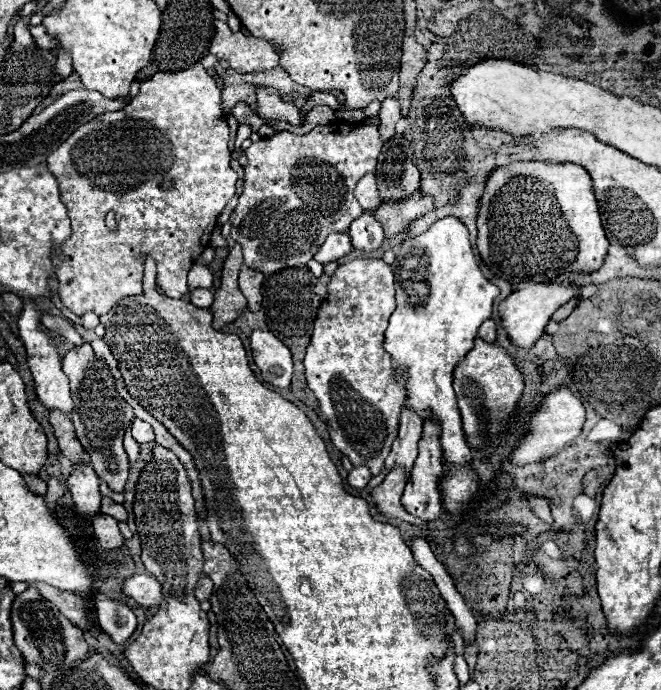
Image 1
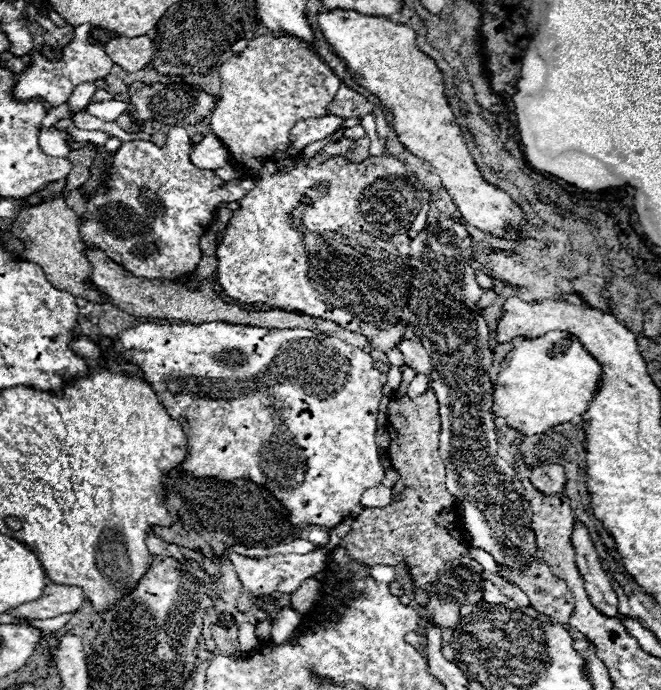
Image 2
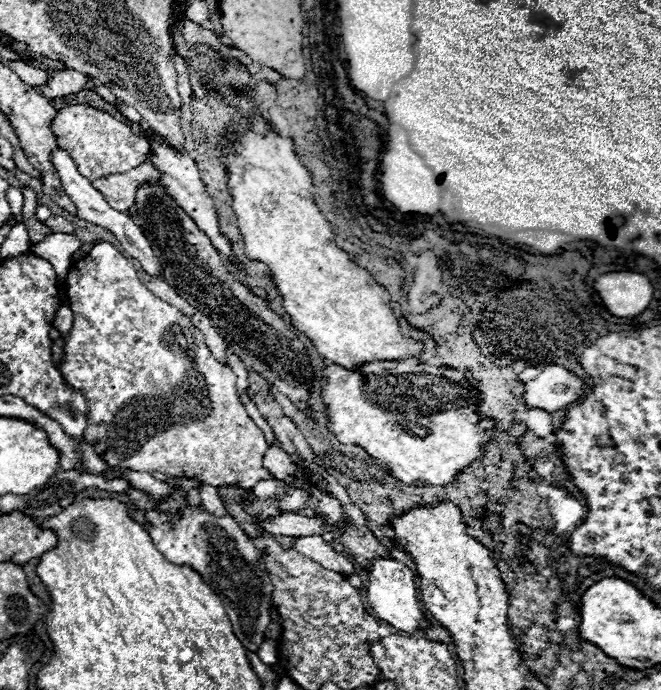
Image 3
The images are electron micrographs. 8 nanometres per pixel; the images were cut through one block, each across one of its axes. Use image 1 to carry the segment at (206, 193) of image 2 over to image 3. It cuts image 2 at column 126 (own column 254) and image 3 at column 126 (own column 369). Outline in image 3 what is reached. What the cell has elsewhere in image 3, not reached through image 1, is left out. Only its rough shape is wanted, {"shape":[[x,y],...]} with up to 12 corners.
{"shape":[[88,104],[57,111],[58,146],[90,182],[144,164],[150,142]]}

